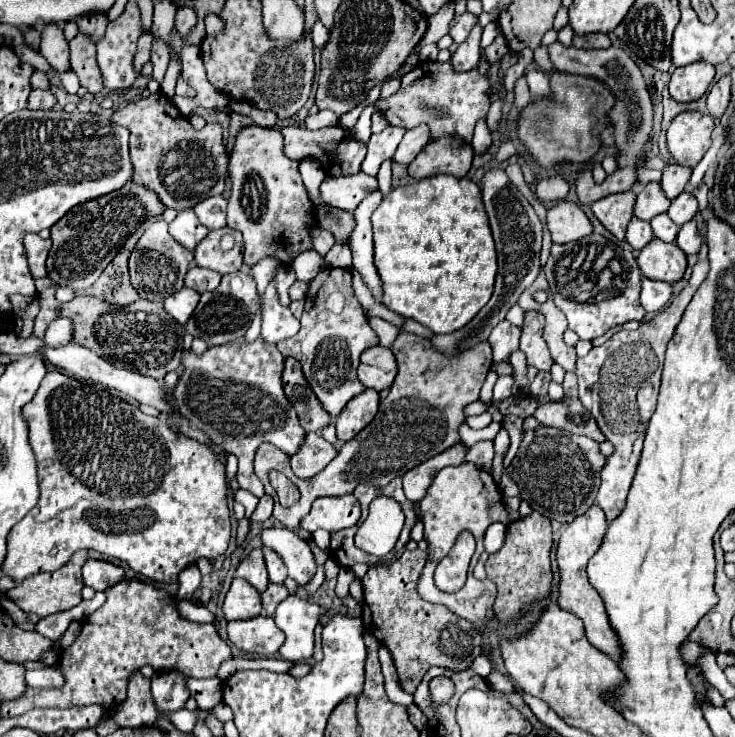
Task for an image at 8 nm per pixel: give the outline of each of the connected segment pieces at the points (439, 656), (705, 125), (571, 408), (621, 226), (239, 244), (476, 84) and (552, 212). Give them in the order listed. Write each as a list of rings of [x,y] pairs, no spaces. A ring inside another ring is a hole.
[[[403,551],[393,563],[371,565],[361,579],[365,591],[365,607],[361,615],[365,631],[391,651],[399,683],[407,693],[415,693],[429,667],[437,665],[451,671],[467,671],[473,659],[481,653],[481,633],[473,623],[457,617],[447,607],[431,605],[417,595],[417,581],[425,563],[427,551]]]
[[[697,111],[679,113],[667,129],[667,145],[675,163],[695,167],[711,147],[711,131],[711,115]]]
[[[565,397],[559,403],[545,403],[535,411],[535,419],[543,425],[551,425],[575,435],[585,435],[595,439],[597,443],[605,441],[597,421],[593,419],[591,411],[583,407],[577,397]]]
[[[617,193],[617,195],[607,195],[591,205],[593,215],[601,221],[601,225],[615,235],[619,241],[625,239],[627,225],[633,217],[633,205],[635,205],[635,193]]]
[[[229,227],[217,229],[217,231],[209,231],[209,235],[195,247],[195,263],[199,267],[205,269],[213,269],[221,275],[231,273],[231,271],[239,271],[243,265],[243,239],[241,233]],[[223,235],[233,235],[235,245],[229,251],[223,251],[219,247],[219,241]]]
[[[419,63],[411,73],[401,79],[401,89],[385,101],[379,101],[379,111],[389,121],[389,125],[413,129],[415,125],[427,125],[431,129],[431,141],[439,137],[459,137],[463,141],[471,141],[475,123],[487,117],[491,99],[491,81],[487,75],[481,75],[476,68],[469,72],[453,71],[451,63]],[[423,107],[445,107],[451,117],[437,119],[423,111]]]
[[[567,199],[547,209],[547,229],[553,237],[553,243],[559,245],[587,237],[593,231],[587,215]]]

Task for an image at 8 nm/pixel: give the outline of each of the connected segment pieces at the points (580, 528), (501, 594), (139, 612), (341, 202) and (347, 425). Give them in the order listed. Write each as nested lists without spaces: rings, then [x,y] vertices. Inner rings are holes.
[[[593,505],[585,515],[577,517],[573,523],[569,523],[565,527],[565,531],[557,543],[557,565],[559,565],[559,599],[557,599],[557,603],[561,609],[575,613],[583,621],[585,637],[593,647],[597,647],[599,651],[609,655],[613,661],[619,661],[619,657],[621,657],[619,641],[607,621],[605,605],[603,605],[601,597],[595,593],[595,589],[591,587],[591,583],[587,581],[587,573],[585,573],[589,559],[601,547],[605,531],[607,531],[607,521],[603,517],[603,511],[597,505]]]
[[[533,511],[531,515],[527,517],[521,517],[519,521],[511,523],[507,527],[505,543],[503,547],[489,555],[487,563],[485,563],[485,571],[487,571],[487,579],[491,579],[495,585],[497,585],[497,597],[495,599],[495,605],[493,605],[493,611],[499,613],[499,621],[513,622],[519,618],[522,614],[521,611],[537,597],[545,597],[551,589],[551,561],[550,551],[552,547],[552,528],[550,519],[543,517],[537,511]]]
[[[125,579],[111,589],[105,589],[105,603],[85,619],[83,631],[79,637],[61,653],[59,667],[65,677],[65,685],[57,689],[27,689],[19,699],[3,701],[1,713],[3,717],[19,717],[35,707],[83,707],[83,705],[101,705],[103,709],[113,709],[121,705],[127,697],[127,681],[135,669],[143,665],[153,665],[155,671],[179,669],[189,677],[215,677],[223,659],[231,657],[229,645],[219,637],[213,623],[193,623],[181,619],[167,591],[153,587],[151,583],[143,583],[137,579]]]
[[[365,173],[357,175],[341,175],[341,177],[325,177],[325,181],[319,185],[321,199],[329,207],[337,207],[341,211],[353,213],[363,201],[365,193],[371,189],[377,189],[377,179],[369,177]]]
[[[365,389],[359,397],[353,397],[345,409],[337,417],[337,439],[349,441],[353,439],[363,427],[367,427],[379,407],[379,393],[373,389]]]

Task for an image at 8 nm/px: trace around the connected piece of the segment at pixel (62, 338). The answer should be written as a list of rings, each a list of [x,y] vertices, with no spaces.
[[[59,319],[53,321],[43,337],[45,345],[65,345],[71,341],[71,321],[69,319]]]

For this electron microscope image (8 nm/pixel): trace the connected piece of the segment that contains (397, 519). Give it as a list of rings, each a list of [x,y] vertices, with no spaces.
[[[378,496],[369,507],[369,519],[357,529],[355,545],[365,553],[389,553],[403,529],[403,513],[387,496]]]

